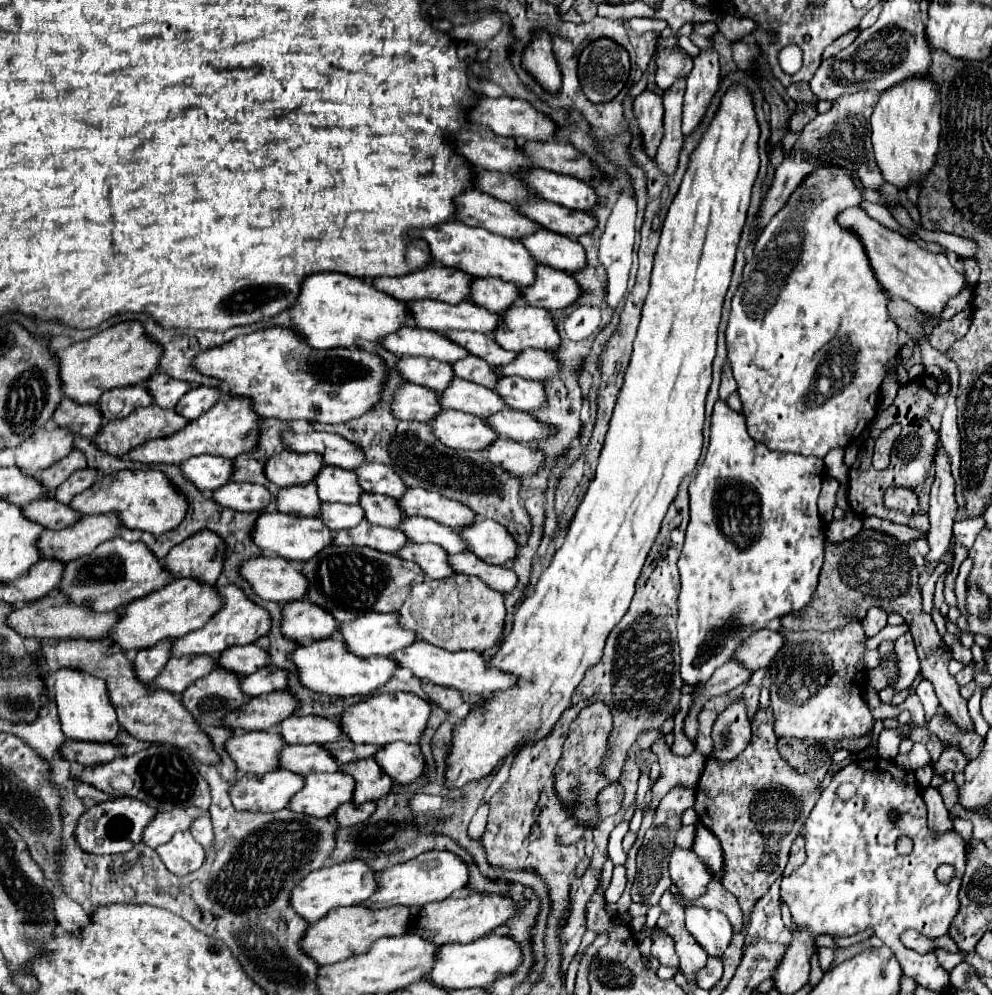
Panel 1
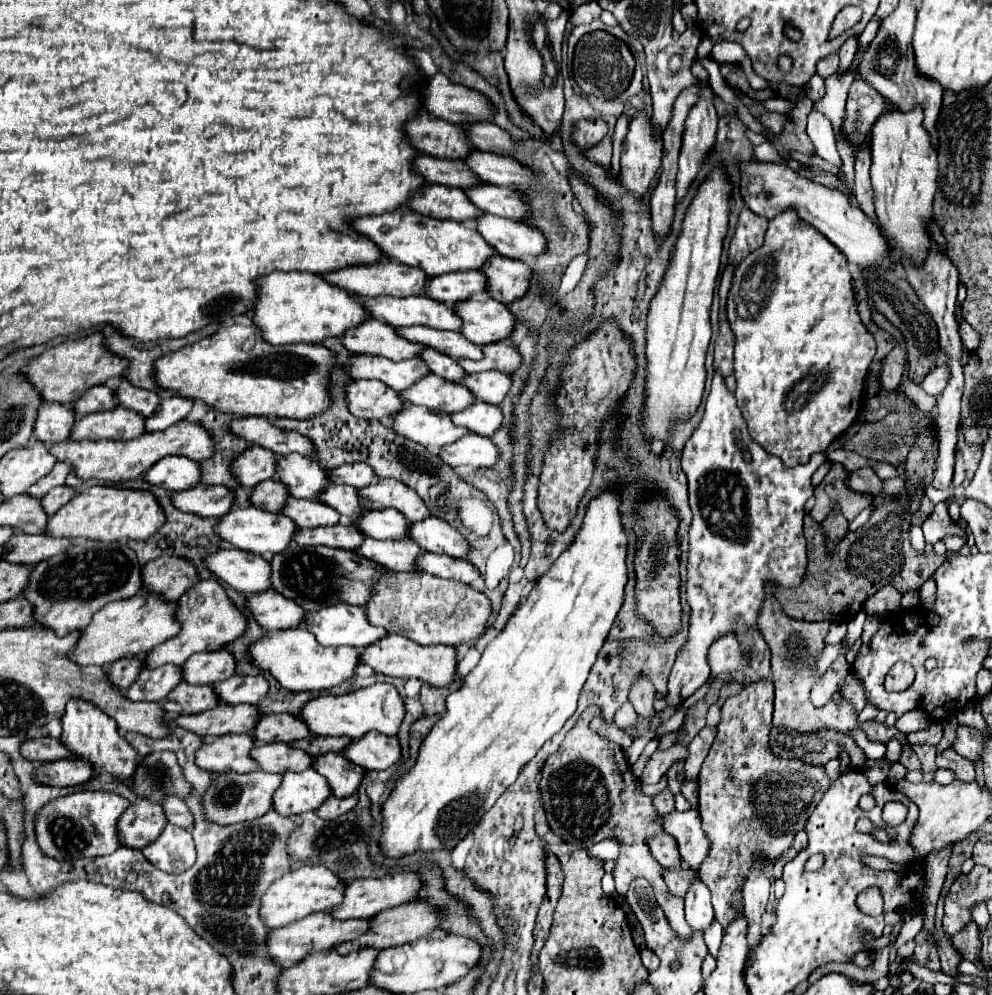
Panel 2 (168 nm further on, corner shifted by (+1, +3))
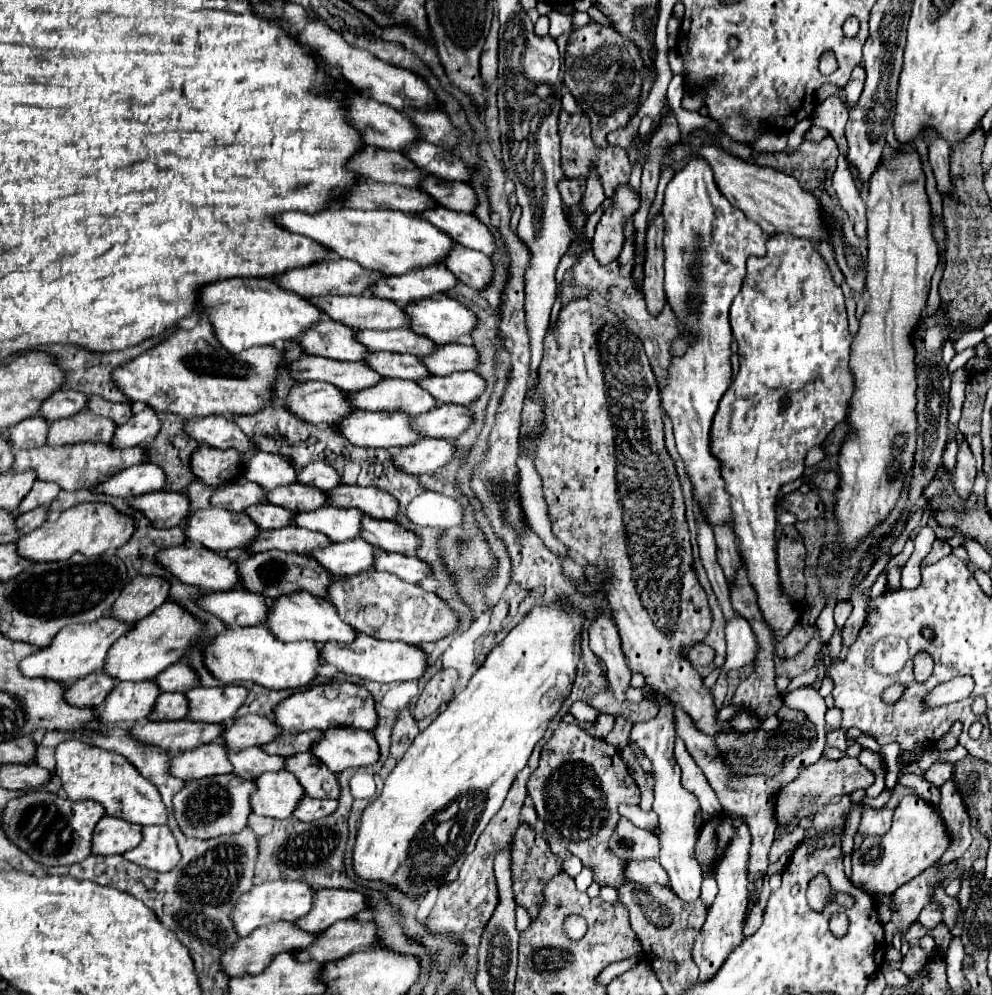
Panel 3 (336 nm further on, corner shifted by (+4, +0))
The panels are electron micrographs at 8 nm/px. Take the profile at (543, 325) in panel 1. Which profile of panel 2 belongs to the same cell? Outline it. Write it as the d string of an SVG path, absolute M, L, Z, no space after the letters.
M497 300L487 302L459 302L455 314L463 318L463 330L459 330L469 342L491 344L505 340L515 328L515 316L509 308Z

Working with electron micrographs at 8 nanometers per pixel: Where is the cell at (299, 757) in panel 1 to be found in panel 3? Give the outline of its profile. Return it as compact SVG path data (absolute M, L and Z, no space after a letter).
M260 747L230 753L228 759L234 765L234 773L238 777L244 777L244 779L258 779L266 771L282 771L286 767L284 757L268 755Z

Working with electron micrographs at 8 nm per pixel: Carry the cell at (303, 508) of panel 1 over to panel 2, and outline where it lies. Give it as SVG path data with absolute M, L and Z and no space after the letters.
M267 480L267 482L259 482L253 488L253 494L249 500L253 506L277 514L283 508L287 496L289 496L287 488L283 488L283 484L279 480Z

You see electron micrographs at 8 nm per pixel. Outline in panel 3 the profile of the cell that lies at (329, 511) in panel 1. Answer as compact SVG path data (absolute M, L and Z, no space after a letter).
M264 503L264 505L252 507L252 509L248 509L248 515L260 525L260 529L288 527L296 519L296 511L286 509L282 505L272 505L272 503Z

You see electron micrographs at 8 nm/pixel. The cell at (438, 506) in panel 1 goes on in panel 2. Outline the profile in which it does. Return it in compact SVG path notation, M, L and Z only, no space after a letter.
M377 480L371 486L363 486L357 490L359 498L369 502L369 508L383 510L383 508L395 508L399 510L409 522L417 522L429 516L427 506L423 500L413 492L409 486L405 486L399 480Z

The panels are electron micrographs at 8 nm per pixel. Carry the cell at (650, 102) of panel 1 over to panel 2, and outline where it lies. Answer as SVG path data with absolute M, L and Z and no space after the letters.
M639 112L629 124L629 132L623 142L619 174L619 184L637 200L645 196L661 164L661 150L663 140L655 138L649 118L645 118L645 114Z

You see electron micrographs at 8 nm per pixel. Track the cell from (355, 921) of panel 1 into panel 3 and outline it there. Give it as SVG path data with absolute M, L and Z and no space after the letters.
M276 921L272 925L264 925L260 929L256 929L254 933L250 933L248 937L242 937L236 947L232 945L232 949L228 949L228 953L224 955L224 971L230 977L244 977L244 975L258 975L262 973L276 955L280 953L296 953L300 949L310 947L316 941L316 933L308 933L304 929L300 929L294 921Z

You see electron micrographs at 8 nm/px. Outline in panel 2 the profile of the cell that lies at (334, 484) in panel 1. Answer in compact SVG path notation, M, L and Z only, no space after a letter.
M301 454L277 456L275 474L295 498L315 498L329 482L327 472L319 468L315 458Z

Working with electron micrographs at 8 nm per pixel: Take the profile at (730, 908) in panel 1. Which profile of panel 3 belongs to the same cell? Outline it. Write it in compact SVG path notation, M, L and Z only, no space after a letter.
M628 861L628 881L636 881L642 885L668 885L668 873L658 861Z

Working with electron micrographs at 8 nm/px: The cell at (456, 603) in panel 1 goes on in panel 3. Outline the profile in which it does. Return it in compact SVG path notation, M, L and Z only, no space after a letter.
M362 573L356 577L340 577L328 587L328 601L332 601L356 631L380 639L398 639L410 645L420 645L428 641L440 641L452 635L460 627L458 613L436 593L428 593L418 585L400 581L392 573Z

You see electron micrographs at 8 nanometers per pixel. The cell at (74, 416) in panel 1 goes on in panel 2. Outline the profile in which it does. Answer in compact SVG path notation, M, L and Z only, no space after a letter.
M45 402L39 406L39 414L35 418L33 436L43 444L55 444L69 438L69 432L75 422L75 412L61 404Z

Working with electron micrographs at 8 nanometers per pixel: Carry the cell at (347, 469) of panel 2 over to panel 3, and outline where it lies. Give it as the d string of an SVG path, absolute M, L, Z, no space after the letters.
M316 461L300 471L298 481L306 483L306 485L316 485L322 491L330 491L330 489L338 487L342 479L340 479L340 473L332 465L324 463L324 461Z

